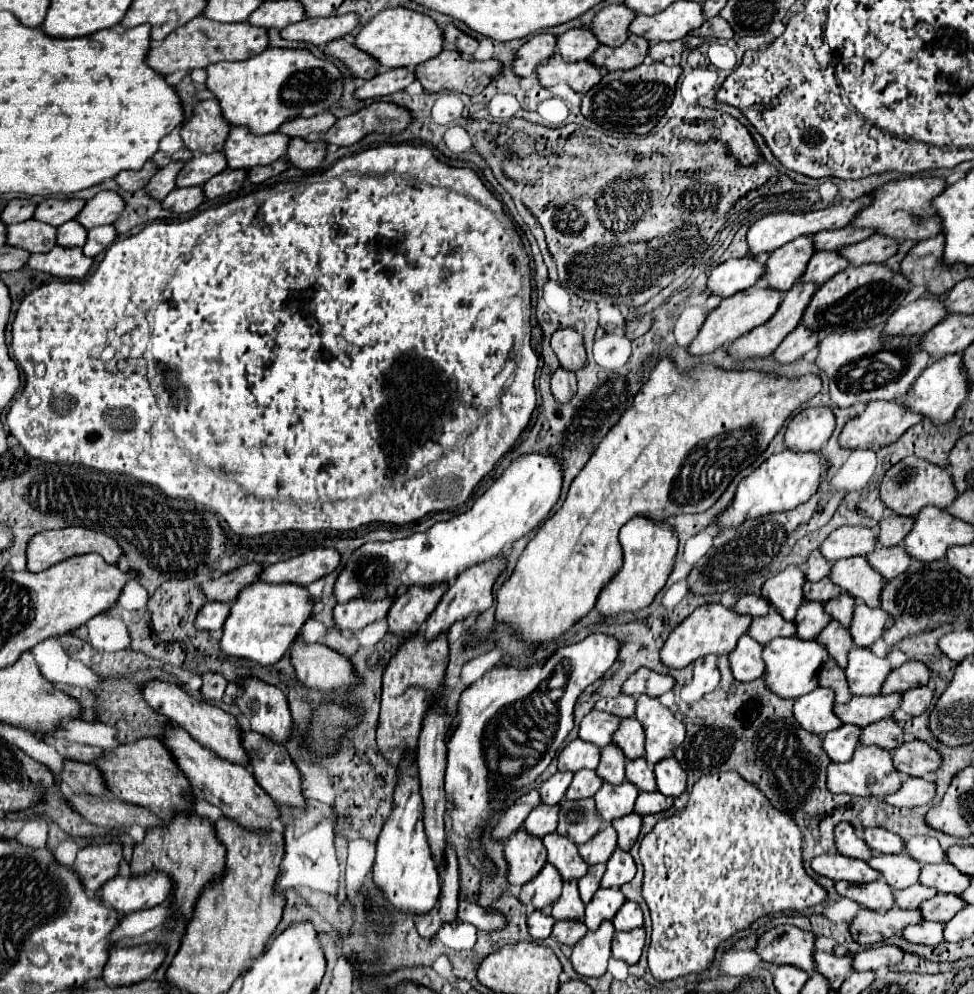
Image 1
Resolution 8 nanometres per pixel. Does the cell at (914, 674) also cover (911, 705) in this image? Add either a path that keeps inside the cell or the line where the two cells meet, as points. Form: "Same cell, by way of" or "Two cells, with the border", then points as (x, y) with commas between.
Two cells, with the border (902, 694), (904, 694), (906, 691), (910, 691), (910, 689), (915, 689), (916, 687), (923, 687), (928, 685)

